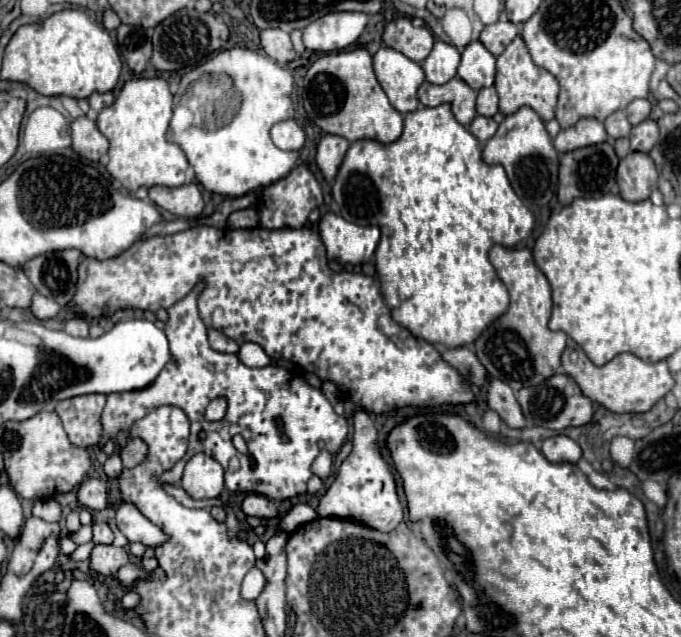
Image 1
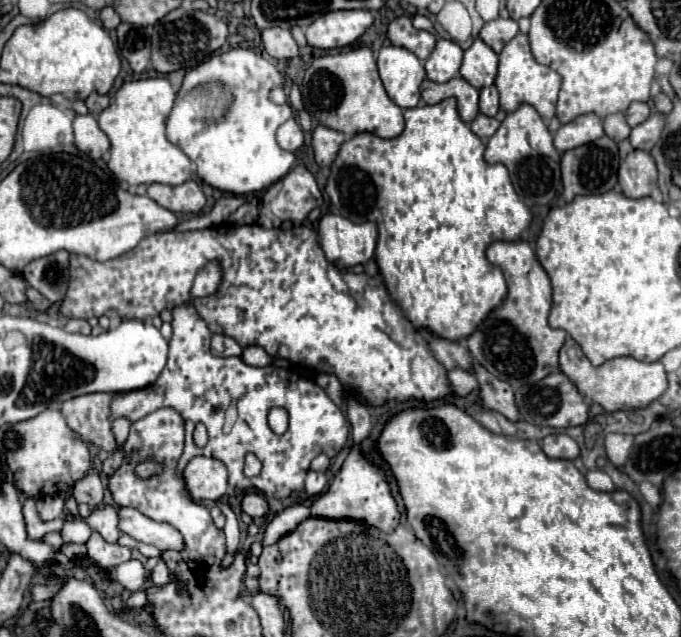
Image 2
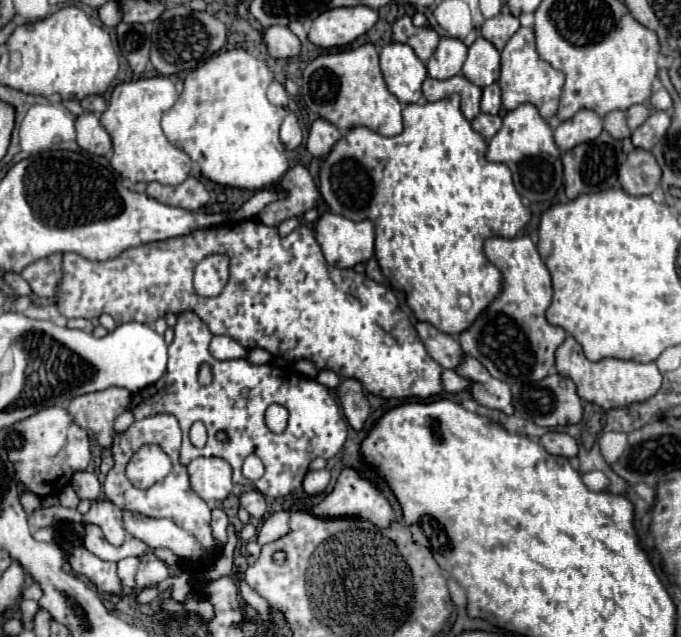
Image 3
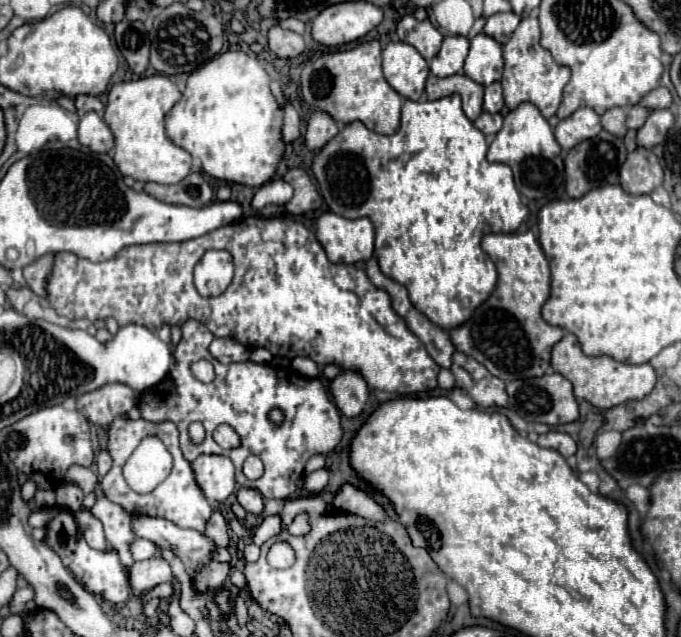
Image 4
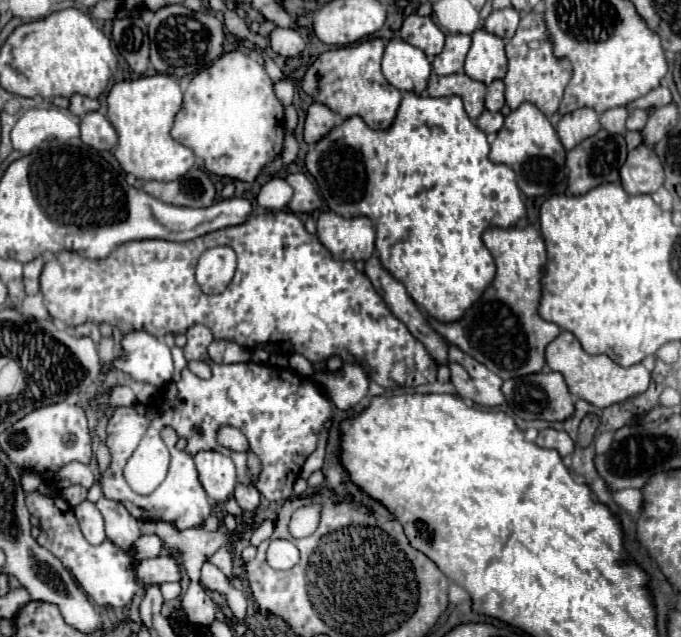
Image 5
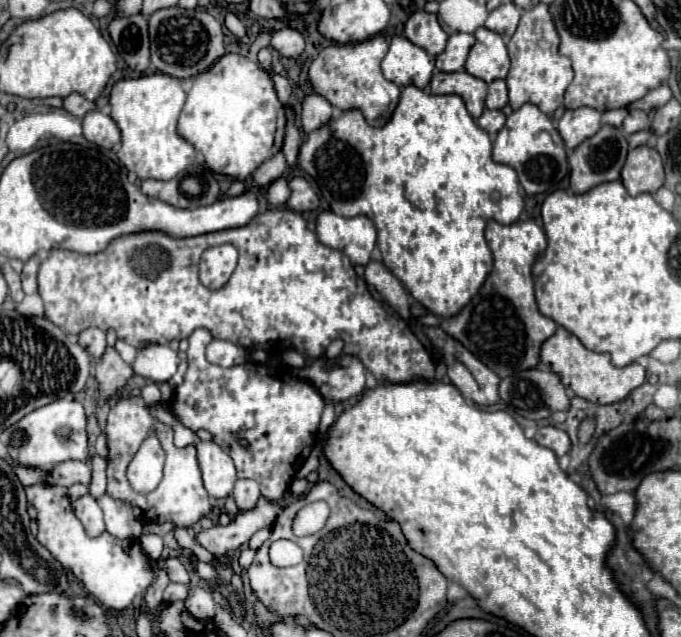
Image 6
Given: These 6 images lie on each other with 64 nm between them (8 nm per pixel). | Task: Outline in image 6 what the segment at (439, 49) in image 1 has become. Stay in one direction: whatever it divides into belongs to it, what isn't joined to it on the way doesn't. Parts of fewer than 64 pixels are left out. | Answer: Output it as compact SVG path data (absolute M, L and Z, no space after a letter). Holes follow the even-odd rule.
M464 32L452 34L448 38L444 52L436 56L436 70L440 70L440 72L462 70L472 44L474 44L474 34L464 34Z

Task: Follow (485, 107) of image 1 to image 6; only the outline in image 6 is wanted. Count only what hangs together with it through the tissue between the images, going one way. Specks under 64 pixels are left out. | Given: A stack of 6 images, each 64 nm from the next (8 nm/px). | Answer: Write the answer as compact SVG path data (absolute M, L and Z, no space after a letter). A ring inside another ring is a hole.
M494 80L488 88L488 98L486 98L486 106L490 110L500 110L504 108L508 102L508 90L506 90L506 82L504 80Z

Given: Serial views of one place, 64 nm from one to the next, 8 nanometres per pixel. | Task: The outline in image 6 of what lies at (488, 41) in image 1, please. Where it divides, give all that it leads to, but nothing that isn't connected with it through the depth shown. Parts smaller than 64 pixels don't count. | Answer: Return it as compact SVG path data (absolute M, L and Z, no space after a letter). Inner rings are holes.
M510 2L510 4L502 4L494 12L490 12L490 16L486 20L486 28L500 34L504 40L510 40L510 36L516 32L518 20L520 20L520 10Z

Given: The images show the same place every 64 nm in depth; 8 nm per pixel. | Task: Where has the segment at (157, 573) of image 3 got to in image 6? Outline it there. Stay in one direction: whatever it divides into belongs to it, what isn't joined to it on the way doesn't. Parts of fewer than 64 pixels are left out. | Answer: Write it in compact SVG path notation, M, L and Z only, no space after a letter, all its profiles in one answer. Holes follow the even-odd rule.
M166 558L166 564L154 562L154 572L158 572L158 568L166 568L166 574L170 576L172 582L180 582L180 584L190 582L190 574L188 574L188 570L184 568L184 564L178 558Z

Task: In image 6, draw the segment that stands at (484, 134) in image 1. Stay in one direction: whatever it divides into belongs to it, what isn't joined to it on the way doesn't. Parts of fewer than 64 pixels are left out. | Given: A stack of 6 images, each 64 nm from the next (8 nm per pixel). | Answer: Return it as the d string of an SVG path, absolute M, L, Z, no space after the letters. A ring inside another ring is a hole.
M484 110L484 114L476 122L486 132L498 132L504 126L504 120L506 116L502 114L502 110Z

